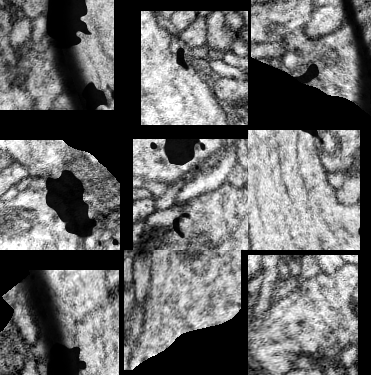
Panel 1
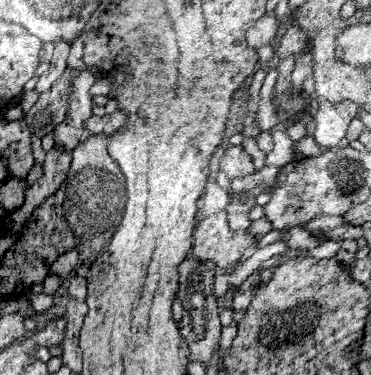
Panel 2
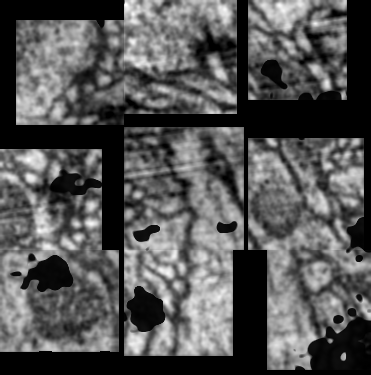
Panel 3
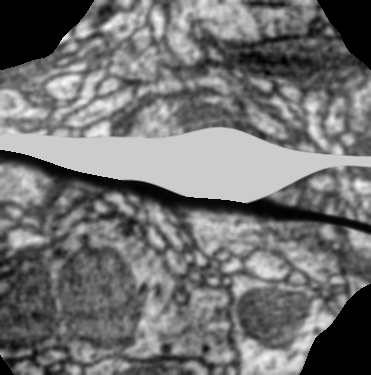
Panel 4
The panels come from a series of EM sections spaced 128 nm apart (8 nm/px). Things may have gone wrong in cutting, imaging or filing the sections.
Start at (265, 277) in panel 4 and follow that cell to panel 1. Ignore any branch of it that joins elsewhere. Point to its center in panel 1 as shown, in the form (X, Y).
(13, 174)

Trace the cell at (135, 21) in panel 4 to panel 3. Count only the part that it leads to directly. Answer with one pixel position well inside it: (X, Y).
(326, 83)

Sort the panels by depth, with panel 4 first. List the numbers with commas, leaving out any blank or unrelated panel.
4, 3, 2, 1

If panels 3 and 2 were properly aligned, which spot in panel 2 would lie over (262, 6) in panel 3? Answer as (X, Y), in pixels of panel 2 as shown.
(82, 34)

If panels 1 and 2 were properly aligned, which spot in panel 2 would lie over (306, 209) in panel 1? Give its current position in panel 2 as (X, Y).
(139, 317)

